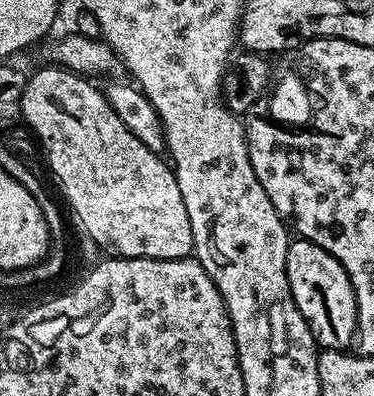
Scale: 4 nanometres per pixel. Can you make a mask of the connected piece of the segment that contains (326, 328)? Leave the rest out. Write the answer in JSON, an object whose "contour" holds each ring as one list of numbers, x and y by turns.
{"contour":[[295,238,287,245,287,277,293,302,297,302,297,310,301,310,301,318,305,318,316,345,323,350,350,349,357,331,357,306,353,286,341,262,321,246]]}

